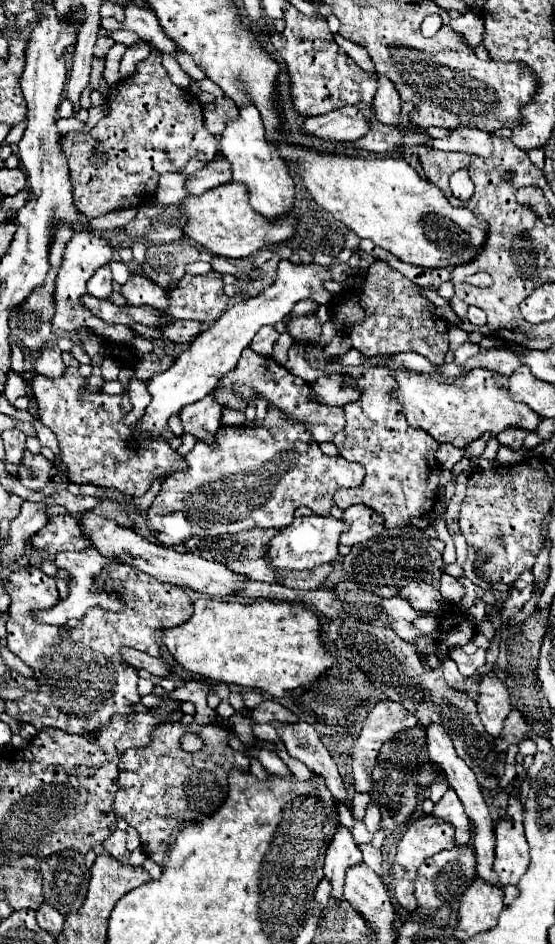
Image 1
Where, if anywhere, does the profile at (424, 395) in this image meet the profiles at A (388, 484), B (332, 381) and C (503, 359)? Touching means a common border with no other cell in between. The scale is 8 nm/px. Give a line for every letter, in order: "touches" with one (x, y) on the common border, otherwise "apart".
A: touches (406, 417)
B: apart
C: touches (477, 368)

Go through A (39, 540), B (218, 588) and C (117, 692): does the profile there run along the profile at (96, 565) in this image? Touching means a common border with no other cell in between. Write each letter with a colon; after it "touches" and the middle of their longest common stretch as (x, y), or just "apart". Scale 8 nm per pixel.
A: touches (72, 551)
B: touches (100, 553)
C: touches (104, 607)

